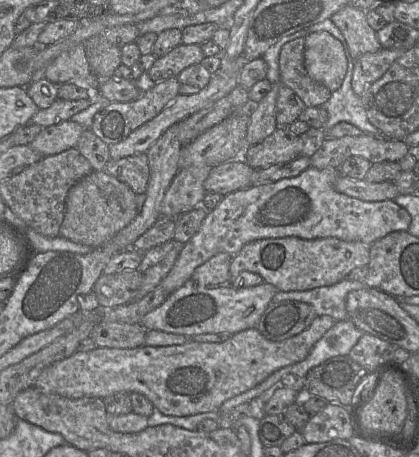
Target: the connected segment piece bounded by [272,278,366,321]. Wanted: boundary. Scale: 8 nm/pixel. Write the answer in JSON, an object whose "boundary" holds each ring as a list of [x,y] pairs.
{"boundary":[[[345,278],[336,284],[306,291],[279,291],[273,296],[272,302],[283,300],[304,302],[311,305],[317,315],[327,315],[335,321],[345,321],[348,320],[347,295],[364,287],[366,287],[364,282]]]}

